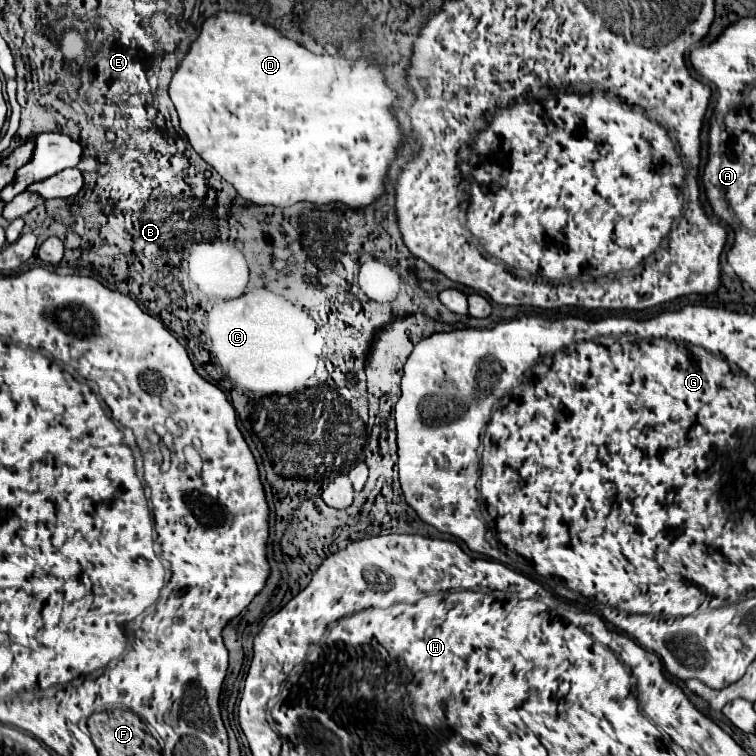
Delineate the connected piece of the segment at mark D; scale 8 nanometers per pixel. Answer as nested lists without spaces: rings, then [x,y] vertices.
[[[220,12],[218,18],[204,22],[198,40],[172,76],[170,98],[192,148],[254,204],[292,206],[300,200],[312,204],[340,200],[350,208],[368,206],[382,194],[384,178],[402,142],[390,112],[396,94],[386,86],[374,56],[346,60],[340,54],[312,54],[262,20],[236,12]]]

